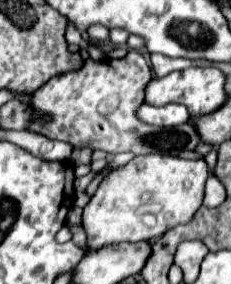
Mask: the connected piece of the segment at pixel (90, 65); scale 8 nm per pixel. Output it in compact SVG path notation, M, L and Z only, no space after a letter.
M130 49L124 59L86 59L84 65L76 71L68 71L62 75L52 77L46 85L42 85L32 96L32 115L34 119L28 125L28 131L40 133L48 139L58 139L64 143L70 143L74 149L76 147L90 147L90 149L100 149L106 151L108 155L116 155L122 151L130 151L134 155L150 155L150 153L160 153L160 155L180 155L182 151L192 151L200 141L198 133L194 133L194 125L176 125L172 129L160 129L154 125L148 125L138 119L136 111L144 103L144 87L146 81L150 81L152 71L144 57Z

